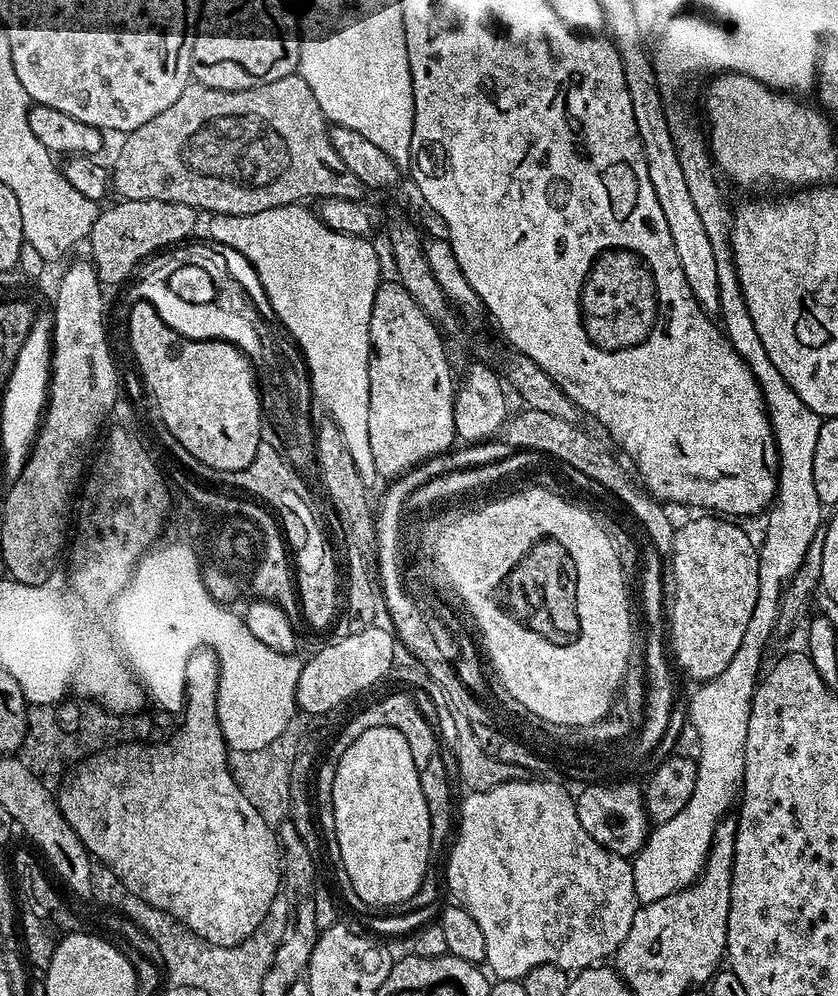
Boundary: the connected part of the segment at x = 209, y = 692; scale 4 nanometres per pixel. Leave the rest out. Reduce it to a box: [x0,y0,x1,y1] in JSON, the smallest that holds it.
[58,646,282,947]

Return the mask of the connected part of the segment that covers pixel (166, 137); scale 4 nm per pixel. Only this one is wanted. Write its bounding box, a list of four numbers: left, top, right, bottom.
[110,74,366,216]

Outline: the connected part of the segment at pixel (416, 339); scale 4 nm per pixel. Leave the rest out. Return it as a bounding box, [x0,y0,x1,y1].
[370,278,457,478]

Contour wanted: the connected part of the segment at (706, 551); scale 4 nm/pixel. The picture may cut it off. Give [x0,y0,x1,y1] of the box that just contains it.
[670,514,760,682]

